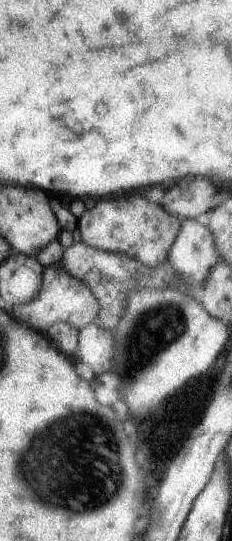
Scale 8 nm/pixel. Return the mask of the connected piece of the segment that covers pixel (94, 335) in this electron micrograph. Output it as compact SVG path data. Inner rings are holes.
M92 323L80 331L80 345L76 349L74 359L76 363L92 369L92 373L98 379L102 373L110 373L116 365L114 345L116 345L114 333L110 335L108 331Z

